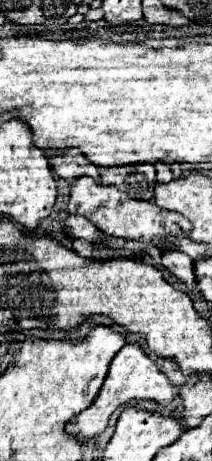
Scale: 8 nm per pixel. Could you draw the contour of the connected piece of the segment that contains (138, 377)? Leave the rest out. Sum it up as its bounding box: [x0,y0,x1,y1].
[66,342,174,440]

